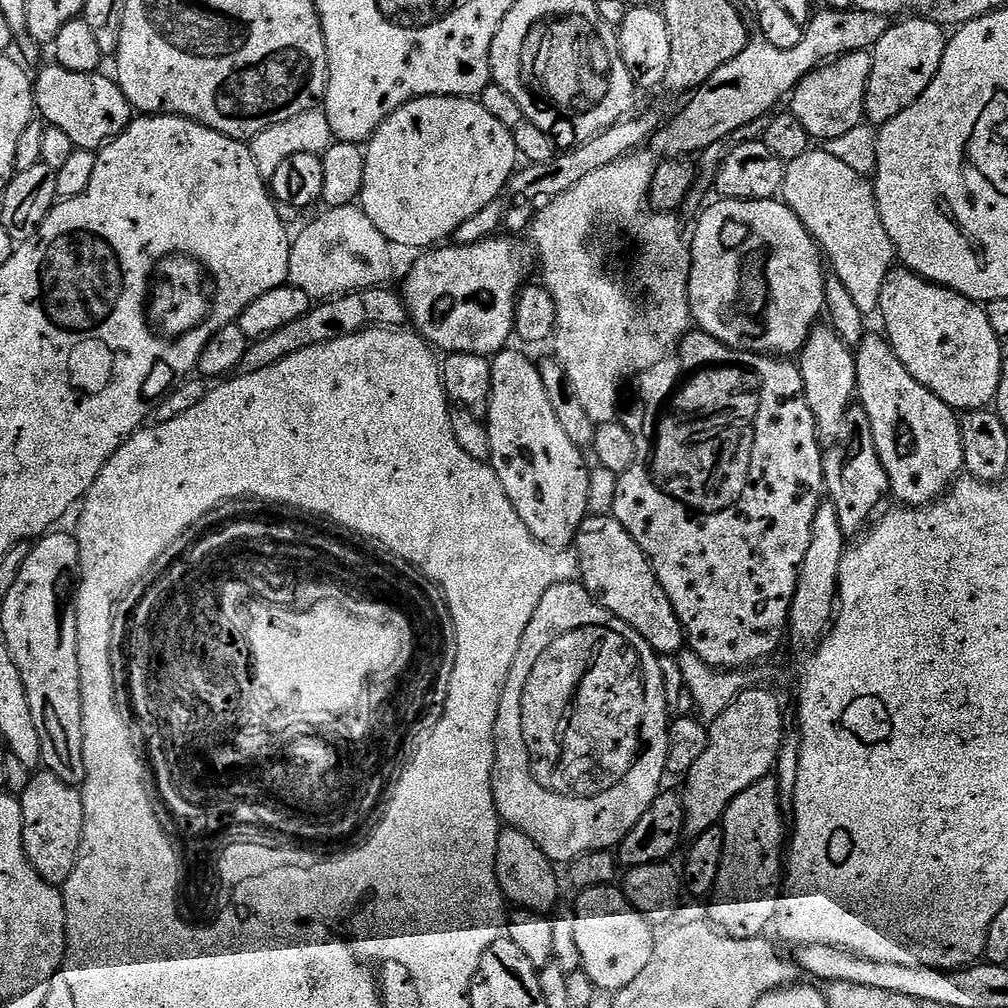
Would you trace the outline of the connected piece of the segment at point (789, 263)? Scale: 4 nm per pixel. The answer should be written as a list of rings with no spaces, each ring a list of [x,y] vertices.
[[[720,198],[716,202],[717,204],[710,205],[708,209],[705,207],[699,213],[701,216],[700,221],[696,224],[696,233],[693,234],[692,240],[690,239],[692,265],[690,266],[690,278],[688,279],[688,305],[692,311],[695,327],[701,332],[710,334],[727,348],[733,348],[739,352],[758,352],[777,358],[795,357],[803,350],[804,341],[808,339],[810,329],[819,321],[816,319],[825,315],[824,283],[826,279],[826,264],[822,259],[820,245],[812,239],[812,234],[809,232],[808,227],[796,217],[795,212],[779,199],[725,200]]]

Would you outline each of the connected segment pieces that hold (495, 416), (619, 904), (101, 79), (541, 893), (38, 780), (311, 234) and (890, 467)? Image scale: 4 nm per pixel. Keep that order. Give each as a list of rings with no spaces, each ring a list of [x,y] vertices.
[[[505,350],[491,357],[492,393],[488,399],[486,423],[490,450],[490,463],[502,486],[506,490],[506,498],[514,506],[518,518],[526,522],[526,530],[538,543],[547,548],[567,549],[576,539],[581,524],[589,515],[588,510],[588,477],[589,469],[584,469],[585,453],[566,438],[566,430],[558,423],[554,414],[554,406],[550,406],[550,398],[546,395],[546,386],[542,386],[542,374],[537,361],[523,356],[520,352]]]
[[[616,886],[585,888],[574,905],[575,938],[581,955],[581,969],[595,987],[615,994],[630,986],[650,962],[656,936],[648,925],[649,917],[633,908],[623,891]]]
[[[55,62],[49,64],[49,68],[42,69],[34,76],[35,111],[51,127],[63,130],[70,137],[73,146],[99,150],[132,123],[133,106],[111,75],[103,76],[103,71],[100,70],[75,72],[61,68]]]
[[[505,827],[498,838],[496,851],[496,877],[500,891],[509,905],[526,912],[548,914],[560,900],[560,880],[552,861],[538,850],[538,846],[526,834],[516,828]]]
[[[40,770],[33,775],[32,780],[26,786],[24,792],[18,796],[22,806],[22,818],[24,819],[24,849],[28,855],[28,861],[38,870],[38,874],[48,884],[63,886],[76,865],[76,859],[80,853],[80,843],[84,833],[84,798],[79,787],[62,782],[55,774],[47,770]]]
[[[359,206],[330,208],[321,211],[317,220],[312,220],[300,233],[295,233],[290,250],[290,270],[288,283],[302,290],[313,301],[330,301],[351,292],[360,292],[367,288],[379,288],[387,285],[392,276],[392,252],[387,238],[366,218],[364,209]]]
[[[865,335],[864,340],[854,348],[856,354],[856,396],[858,397],[859,407],[866,410],[866,418],[870,418],[870,430],[874,434],[874,446],[878,450],[878,458],[880,465],[886,470],[888,475],[888,486],[891,495],[897,496],[899,503],[904,506],[928,506],[940,499],[952,487],[954,481],[961,475],[964,467],[964,451],[962,450],[962,438],[960,437],[960,422],[957,413],[946,402],[942,402],[942,398],[938,398],[930,390],[926,390],[926,386],[922,386],[916,379],[908,373],[906,366],[902,366],[902,362],[898,358],[898,354],[894,354],[892,345],[888,343],[883,335],[872,336]]]

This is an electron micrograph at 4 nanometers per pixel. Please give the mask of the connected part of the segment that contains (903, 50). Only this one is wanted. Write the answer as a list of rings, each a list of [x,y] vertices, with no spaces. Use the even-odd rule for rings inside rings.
[[[904,18],[896,23],[888,27],[886,34],[882,34],[875,48],[871,49],[872,65],[866,86],[864,115],[867,123],[873,126],[898,118],[898,114],[902,114],[902,110],[930,86],[942,66],[946,32],[941,25],[931,18]]]

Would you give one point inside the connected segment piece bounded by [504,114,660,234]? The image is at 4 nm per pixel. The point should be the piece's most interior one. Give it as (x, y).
(543, 181)

